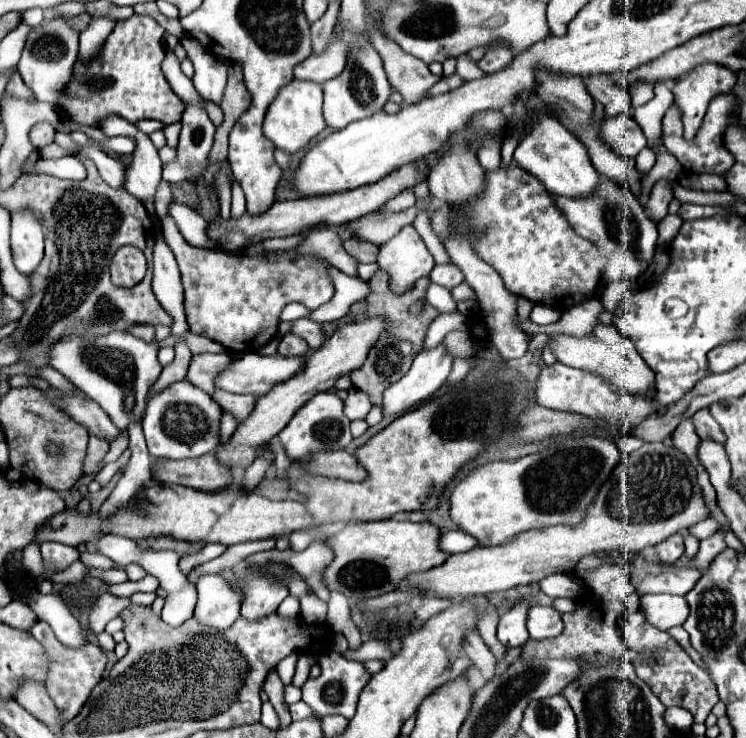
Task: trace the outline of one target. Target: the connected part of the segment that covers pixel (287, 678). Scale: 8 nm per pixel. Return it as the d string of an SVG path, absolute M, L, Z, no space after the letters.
M292 653L291 655L281 660L281 662L279 662L279 664L276 667L276 671L285 686L290 685L292 682L298 655L299 654Z

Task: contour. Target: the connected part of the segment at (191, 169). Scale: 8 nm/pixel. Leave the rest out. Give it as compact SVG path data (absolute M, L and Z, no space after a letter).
M189 104L183 112L181 118L183 130L181 130L181 138L179 138L179 146L177 146L177 162L169 162L163 164L163 180L177 184L189 178L203 178L203 172L207 168L207 156L209 150L213 146L213 134L215 134L215 124L209 120L207 110L203 104Z

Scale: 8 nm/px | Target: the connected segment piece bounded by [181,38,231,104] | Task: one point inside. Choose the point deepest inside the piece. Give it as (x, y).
(210, 78)

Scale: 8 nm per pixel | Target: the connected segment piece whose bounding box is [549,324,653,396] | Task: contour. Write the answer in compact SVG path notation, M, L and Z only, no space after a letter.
M597 324L591 332L591 336L567 336L567 334L551 334L549 336L549 348L553 356L573 368L583 368L593 374L603 376L611 384L625 388L627 392L635 392L635 396L651 396L653 394L653 372L651 368L643 362L639 352L633 348L633 344L625 338L617 338L609 346L609 326L607 324Z

